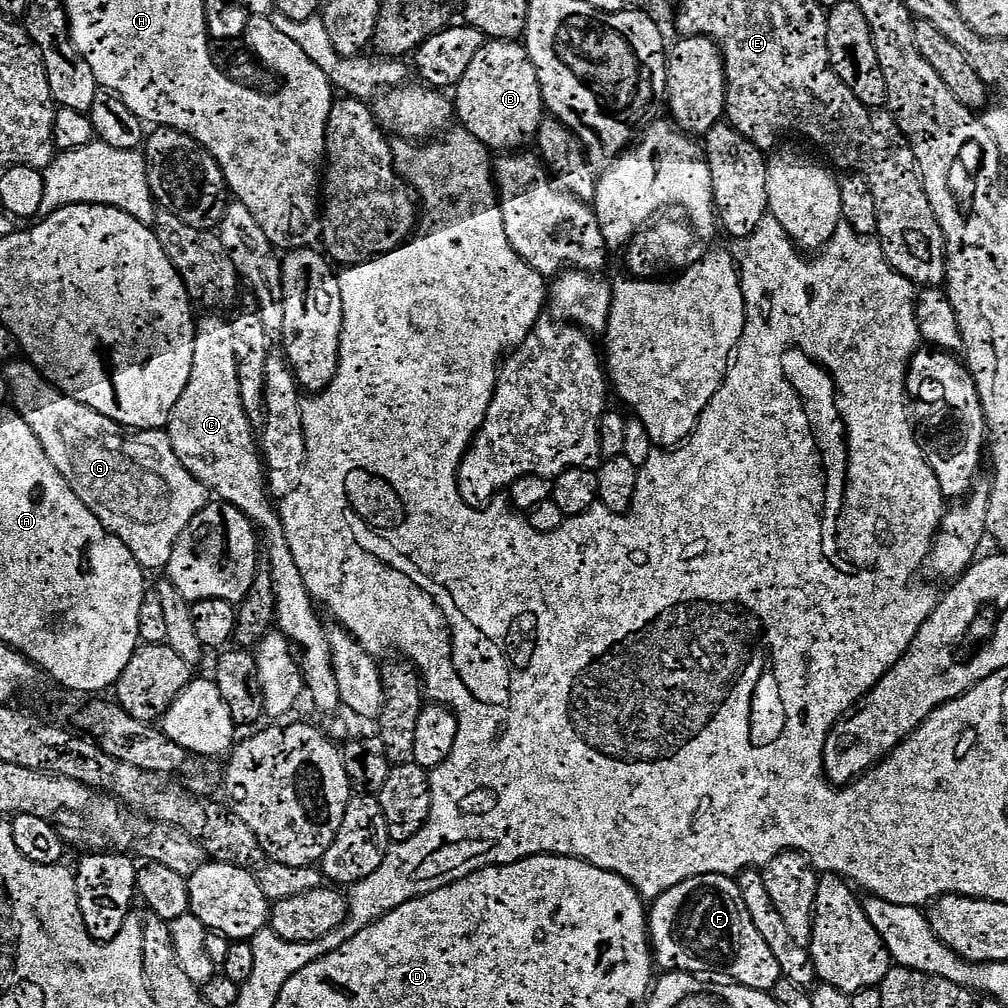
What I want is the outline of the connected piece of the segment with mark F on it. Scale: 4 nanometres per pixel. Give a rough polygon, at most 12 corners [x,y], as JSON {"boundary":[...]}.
{"boundary":[[731,876],[655,897],[661,969],[771,993],[779,962]]}

